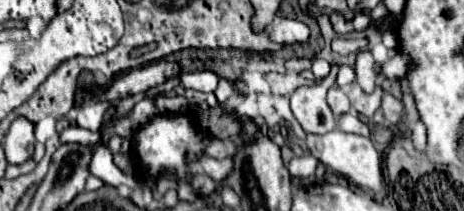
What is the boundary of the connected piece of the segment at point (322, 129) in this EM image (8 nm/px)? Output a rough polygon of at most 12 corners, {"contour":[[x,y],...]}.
{"contour":[[323,83],[299,87],[291,111],[305,133],[329,133],[337,119]]}

